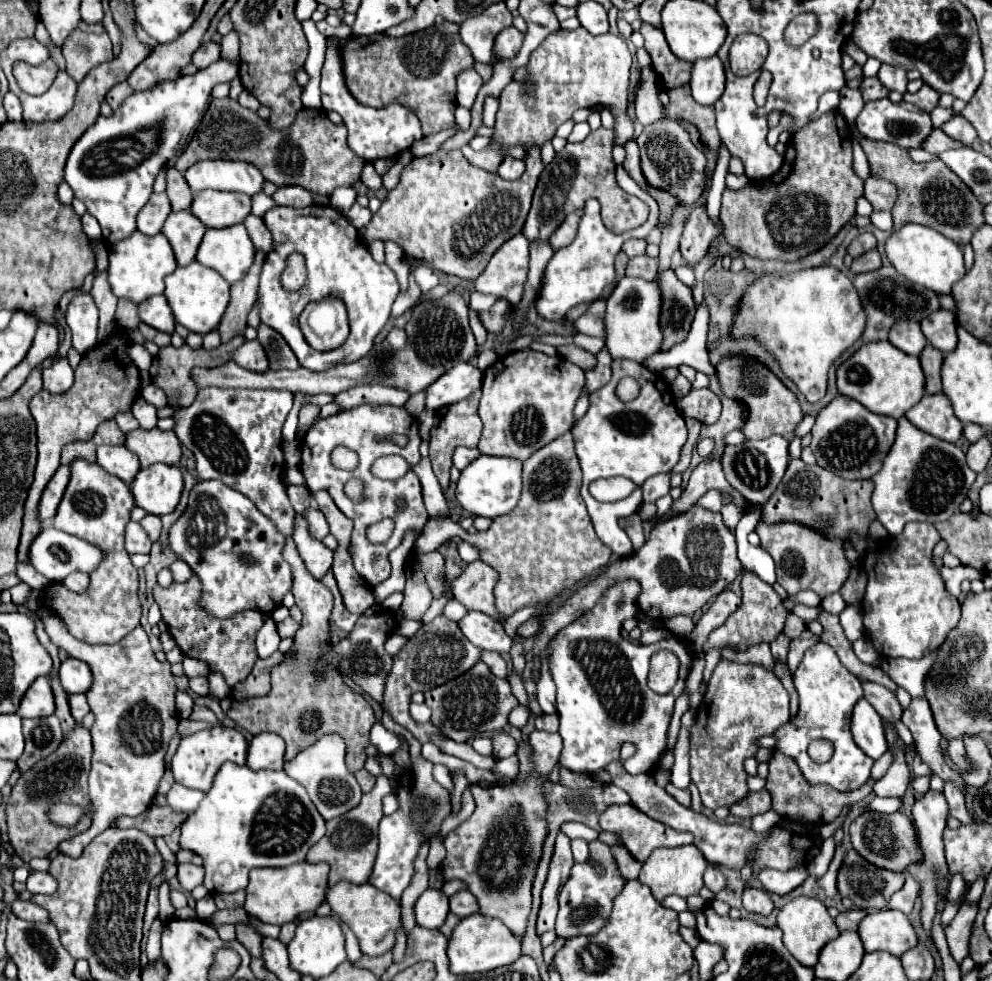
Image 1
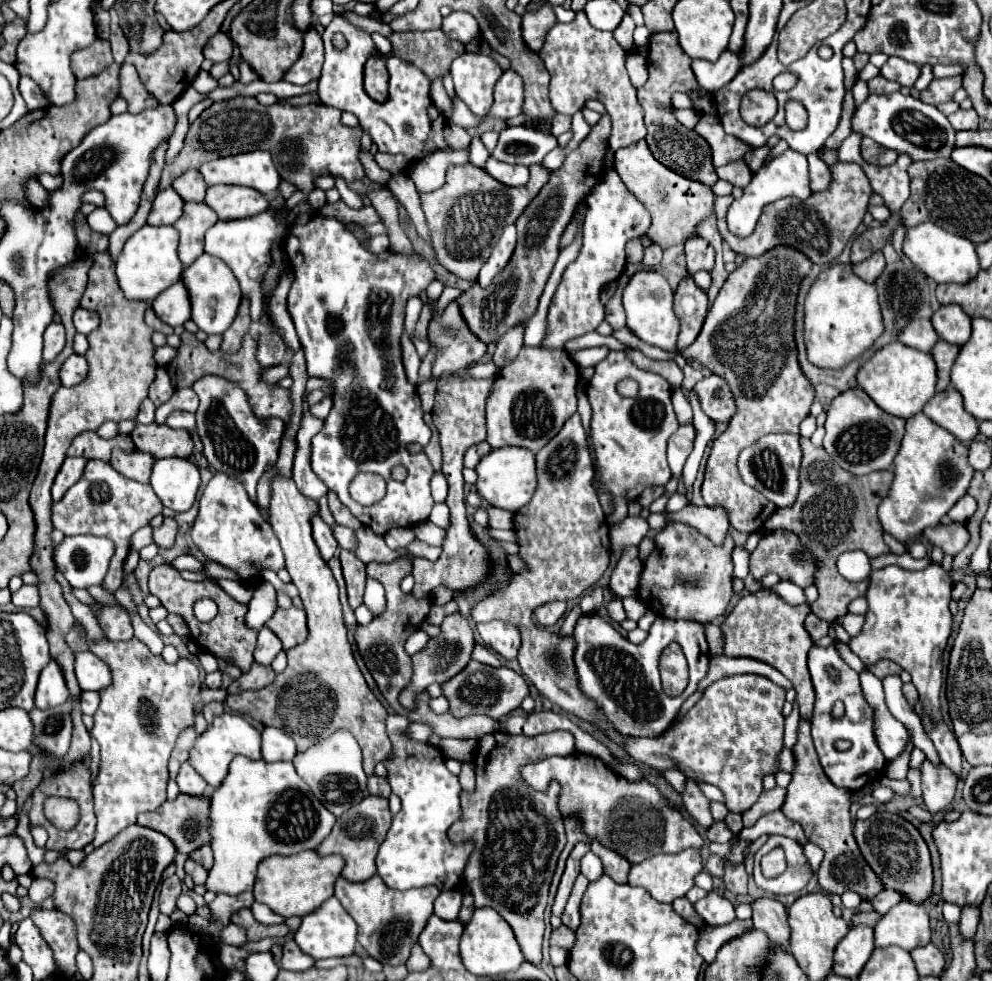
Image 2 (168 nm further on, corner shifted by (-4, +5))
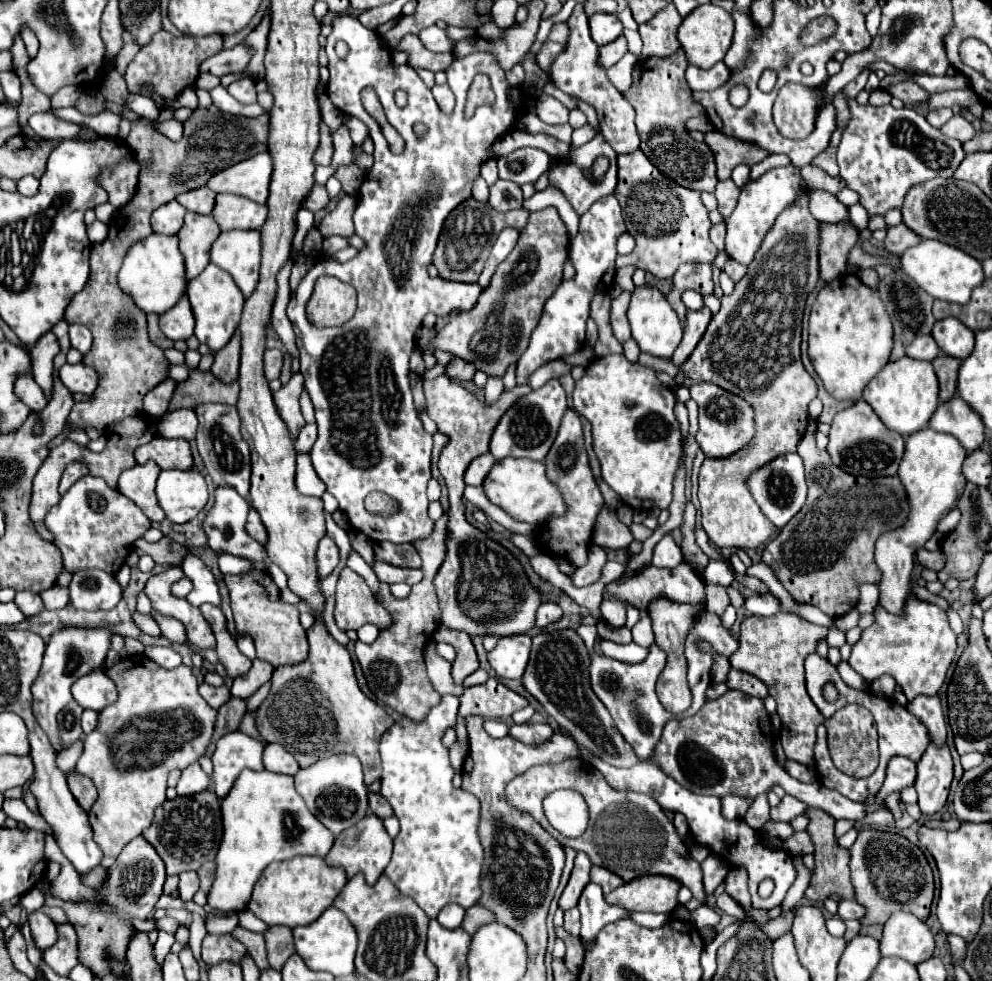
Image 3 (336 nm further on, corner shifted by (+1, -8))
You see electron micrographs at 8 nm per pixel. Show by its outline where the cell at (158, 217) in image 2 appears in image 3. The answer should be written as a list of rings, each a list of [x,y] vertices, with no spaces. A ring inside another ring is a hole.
[[[175,200],[167,202],[165,206],[161,206],[161,208],[157,208],[153,212],[153,216],[151,216],[153,230],[159,232],[159,234],[167,234],[167,236],[177,234],[181,230],[181,226],[183,226],[185,212],[187,210],[179,202],[175,202]]]

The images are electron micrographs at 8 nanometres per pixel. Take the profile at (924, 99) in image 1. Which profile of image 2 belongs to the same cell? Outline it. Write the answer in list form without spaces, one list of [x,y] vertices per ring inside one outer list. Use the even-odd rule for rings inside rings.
[[[944,77],[944,79],[934,79],[922,93],[920,99],[930,105],[940,105],[952,99],[952,95],[962,87],[960,77]]]

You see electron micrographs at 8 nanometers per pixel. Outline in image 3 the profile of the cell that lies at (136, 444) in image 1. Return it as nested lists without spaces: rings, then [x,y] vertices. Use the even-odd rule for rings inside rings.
[[[153,438],[149,444],[143,444],[135,450],[137,464],[145,464],[147,460],[155,460],[161,470],[187,470],[193,468],[191,446],[187,440],[167,440],[167,438]]]

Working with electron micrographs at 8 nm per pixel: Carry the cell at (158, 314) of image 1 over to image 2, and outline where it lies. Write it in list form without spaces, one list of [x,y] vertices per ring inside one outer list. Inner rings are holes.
[[[182,281],[174,283],[170,289],[162,291],[154,301],[152,309],[162,319],[164,323],[178,327],[184,325],[190,319],[190,301],[188,301],[188,291]]]

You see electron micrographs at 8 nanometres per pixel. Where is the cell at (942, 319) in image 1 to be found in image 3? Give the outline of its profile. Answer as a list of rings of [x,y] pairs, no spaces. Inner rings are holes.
[[[945,318],[945,320],[935,322],[933,338],[945,354],[961,358],[961,360],[967,358],[975,346],[973,330],[969,330],[957,318]]]

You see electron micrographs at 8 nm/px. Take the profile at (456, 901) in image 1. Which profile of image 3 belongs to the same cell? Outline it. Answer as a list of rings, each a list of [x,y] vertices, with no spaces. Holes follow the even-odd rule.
[[[473,906],[473,908],[469,908],[467,910],[467,914],[465,914],[465,920],[463,920],[463,924],[461,924],[461,928],[467,932],[467,934],[475,934],[483,924],[489,924],[489,922],[495,922],[495,918],[493,918],[493,912],[489,912],[489,910],[485,910],[483,906]]]

